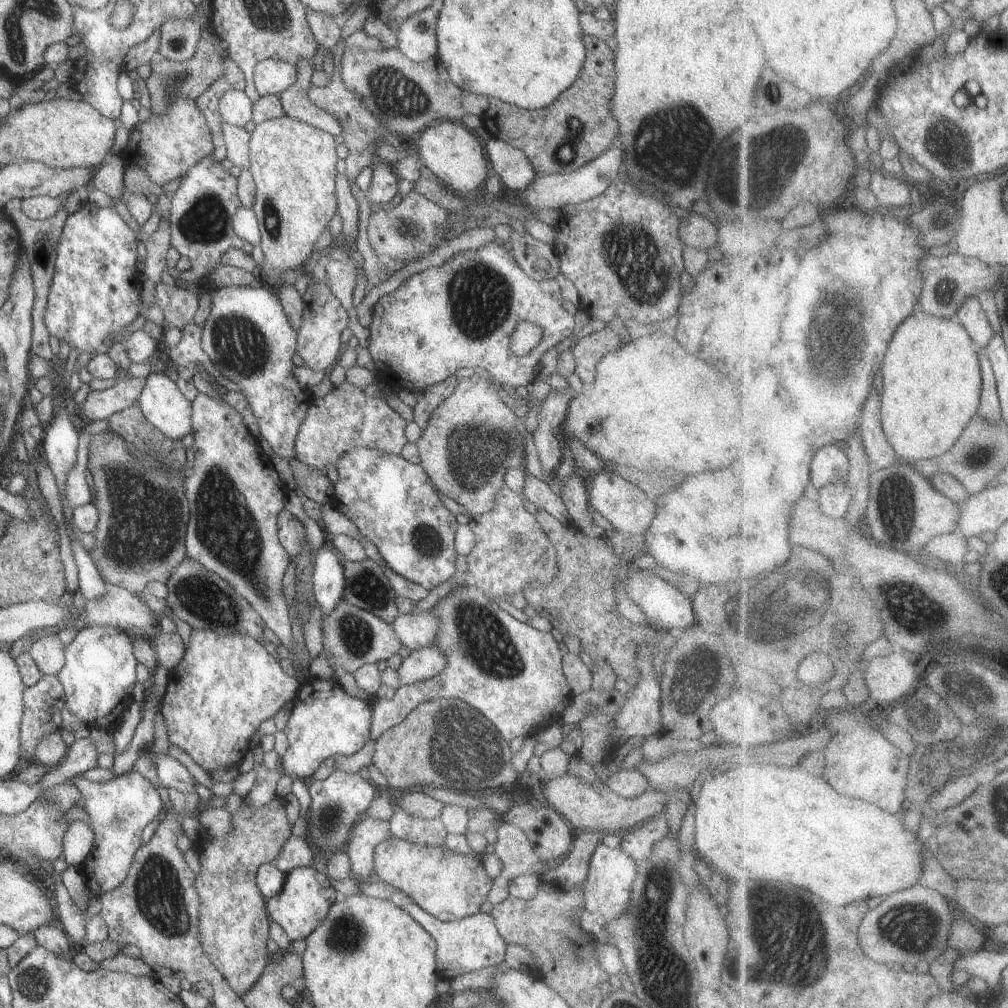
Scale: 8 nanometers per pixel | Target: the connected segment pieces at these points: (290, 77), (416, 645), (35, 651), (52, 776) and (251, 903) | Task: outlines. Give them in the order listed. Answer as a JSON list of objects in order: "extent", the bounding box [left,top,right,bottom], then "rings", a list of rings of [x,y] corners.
[{"extent":[253,59,297,95],"rings":[[[266,59],[255,66],[253,75],[260,95],[279,95],[294,84],[297,67],[278,59]]]},{"extent":[391,610,439,651],"rings":[[[433,610],[419,614],[399,614],[391,624],[397,639],[413,651],[428,647],[439,626]]]},{"extent":[27,633,65,675],"rings":[[[56,633],[38,634],[27,652],[44,675],[57,675],[64,666],[65,646]]]},{"extent":[39,738,98,789],"rings":[[[89,738],[74,739],[67,749],[67,755],[52,770],[47,770],[39,781],[44,789],[66,783],[78,774],[84,774],[88,769],[97,766],[98,753]]]},{"extent":[195,800,291,996],"rings":[[[243,800],[241,807],[232,813],[233,829],[225,839],[200,838],[198,852],[201,862],[201,873],[195,880],[200,895],[201,907],[199,918],[199,939],[205,953],[210,957],[214,966],[224,975],[230,988],[243,996],[262,976],[266,965],[272,958],[266,940],[269,936],[271,920],[267,913],[266,899],[258,890],[256,877],[260,865],[272,862],[282,850],[285,842],[291,837],[291,824],[286,819],[285,804],[282,800],[274,800],[265,807],[256,806]]]}]

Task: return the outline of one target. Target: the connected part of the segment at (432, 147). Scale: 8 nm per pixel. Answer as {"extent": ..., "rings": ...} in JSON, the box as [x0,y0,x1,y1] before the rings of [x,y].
{"extent":[418,121,492,196],"rings":[[[461,121],[436,122],[422,130],[419,135],[418,154],[427,174],[443,186],[450,186],[455,194],[464,196],[466,193],[475,192],[492,174],[488,170],[480,138]]]}

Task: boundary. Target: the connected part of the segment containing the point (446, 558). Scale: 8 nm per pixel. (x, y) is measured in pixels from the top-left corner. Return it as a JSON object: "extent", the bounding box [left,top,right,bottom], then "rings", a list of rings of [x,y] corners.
{"extent":[333,447,459,592],"rings":[[[354,447],[340,457],[336,468],[338,481],[333,484],[333,506],[376,545],[380,556],[393,571],[429,592],[457,572],[456,558],[459,554],[455,547],[455,534],[459,523],[440,500],[437,488],[420,464],[376,449]]]}

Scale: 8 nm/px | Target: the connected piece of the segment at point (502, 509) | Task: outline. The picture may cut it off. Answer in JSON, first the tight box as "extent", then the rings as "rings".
{"extent":[466,486,558,598],"rings":[[[503,486],[495,496],[494,508],[484,518],[470,521],[476,544],[466,557],[468,575],[474,585],[491,598],[510,597],[523,593],[528,583],[540,582],[543,586],[558,574],[557,550],[542,530],[538,519],[526,511],[524,496]]]}

